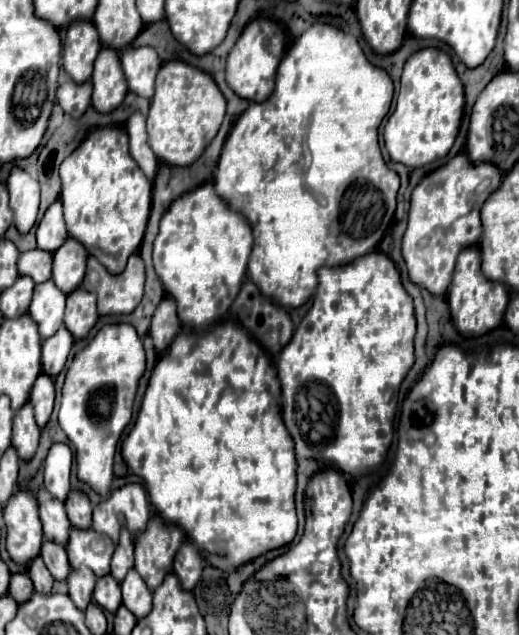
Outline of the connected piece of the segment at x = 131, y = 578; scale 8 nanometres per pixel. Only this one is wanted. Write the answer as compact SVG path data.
M135 567L129 569L125 581L121 583L121 591L123 591L123 605L135 613L137 619L145 617L145 613L149 613L151 609L151 591L145 585L145 581L141 579L141 575L135 571Z

